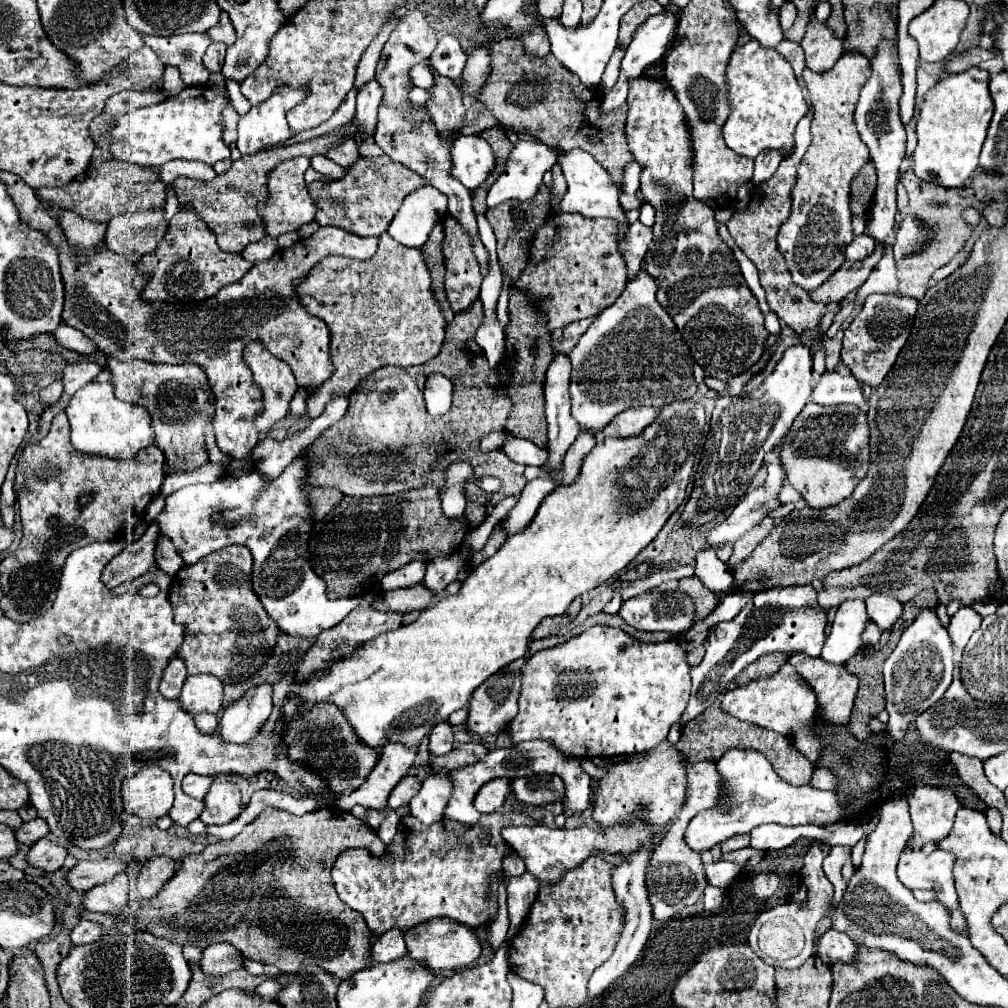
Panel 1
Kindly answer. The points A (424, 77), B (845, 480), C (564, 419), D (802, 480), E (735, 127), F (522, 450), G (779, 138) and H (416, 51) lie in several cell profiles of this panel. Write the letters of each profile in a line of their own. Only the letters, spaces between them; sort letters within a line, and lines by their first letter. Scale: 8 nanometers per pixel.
A
B D
C
E G
F
H

